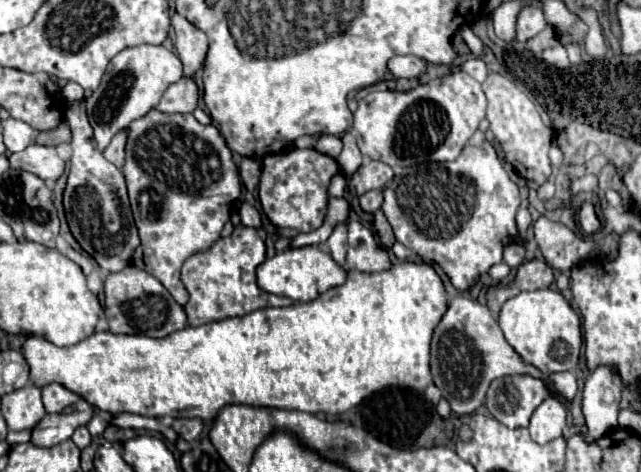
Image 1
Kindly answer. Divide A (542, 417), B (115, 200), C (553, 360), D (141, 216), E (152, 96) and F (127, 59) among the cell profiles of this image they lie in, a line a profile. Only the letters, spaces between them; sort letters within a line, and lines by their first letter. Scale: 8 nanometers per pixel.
A
B
C
D
E F

